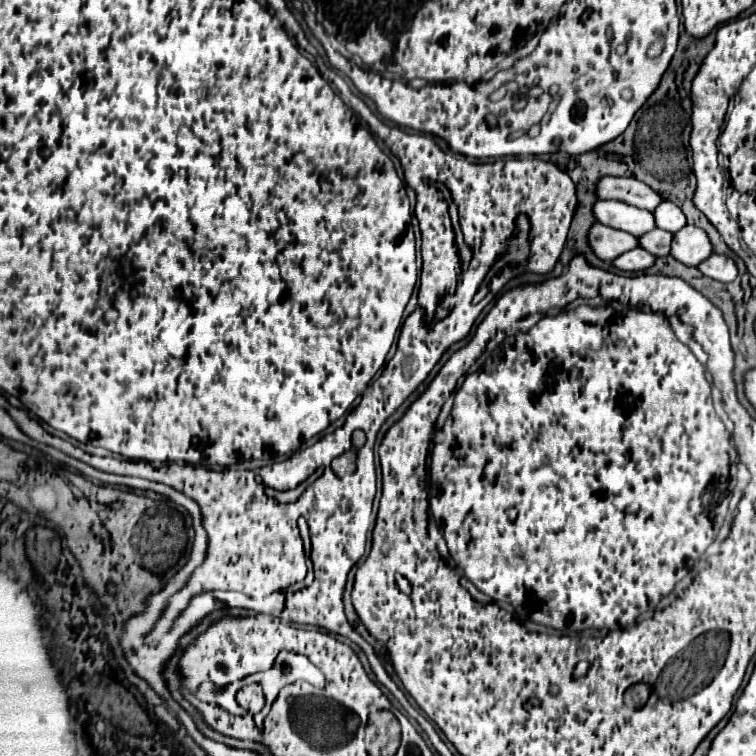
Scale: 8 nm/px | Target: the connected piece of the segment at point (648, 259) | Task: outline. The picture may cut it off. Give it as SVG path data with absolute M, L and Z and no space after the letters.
M634 248L634 250L628 250L624 252L622 256L618 256L612 266L618 268L618 270L624 270L624 272L640 272L640 270L646 270L654 264L654 256L650 252L646 252L644 248Z

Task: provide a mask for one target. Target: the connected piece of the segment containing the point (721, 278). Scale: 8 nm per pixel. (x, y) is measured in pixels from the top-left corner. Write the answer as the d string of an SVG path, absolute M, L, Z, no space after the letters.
M720 254L708 256L702 264L698 264L698 270L704 276L710 276L710 278L714 278L718 282L732 282L738 276L734 260L728 258L728 256L720 256Z

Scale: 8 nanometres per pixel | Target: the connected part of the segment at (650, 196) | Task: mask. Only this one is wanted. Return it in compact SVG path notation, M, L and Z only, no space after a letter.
M604 176L602 180L598 180L596 196L602 200L622 200L626 204L650 212L662 202L662 196L658 196L644 182L638 182L634 178L618 178L618 176Z

